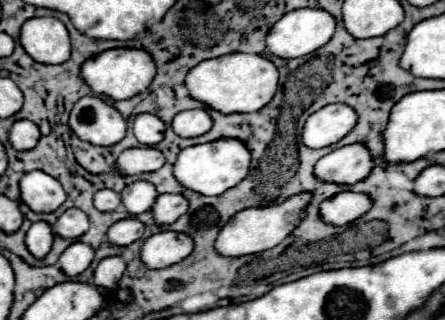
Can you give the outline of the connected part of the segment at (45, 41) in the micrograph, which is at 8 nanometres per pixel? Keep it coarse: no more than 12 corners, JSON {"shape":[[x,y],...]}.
{"shape":[[30,18],[20,44],[42,64],[70,58],[58,18]]}

